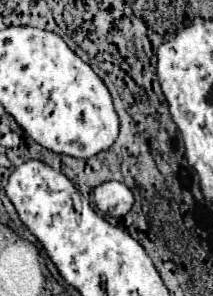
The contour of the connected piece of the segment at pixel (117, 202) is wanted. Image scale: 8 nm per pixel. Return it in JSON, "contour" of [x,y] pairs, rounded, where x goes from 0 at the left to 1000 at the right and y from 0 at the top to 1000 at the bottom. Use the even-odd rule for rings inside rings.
{"contour":[[[488,615],[441,635],[451,696],[535,736],[573,736],[620,709],[629,662],[582,615]]]}

